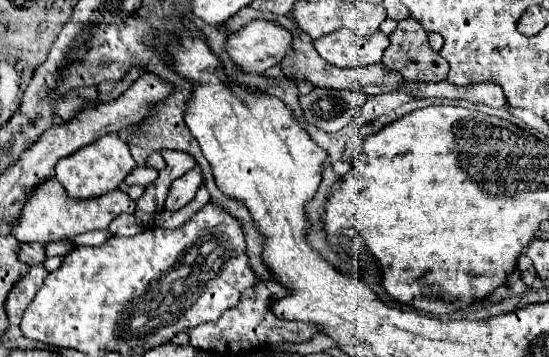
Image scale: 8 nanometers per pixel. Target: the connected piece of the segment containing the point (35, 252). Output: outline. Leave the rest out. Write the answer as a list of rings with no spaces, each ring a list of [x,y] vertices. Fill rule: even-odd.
[[[23,245],[23,249],[19,249],[19,259],[27,265],[43,263],[45,261],[45,245]]]

